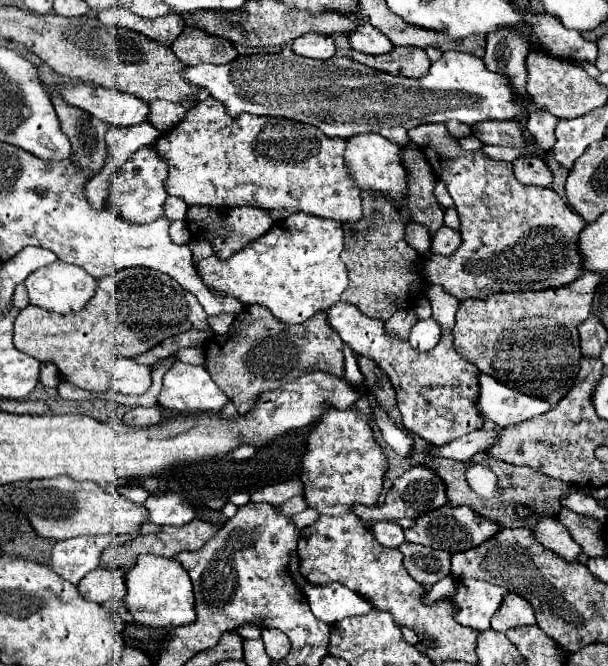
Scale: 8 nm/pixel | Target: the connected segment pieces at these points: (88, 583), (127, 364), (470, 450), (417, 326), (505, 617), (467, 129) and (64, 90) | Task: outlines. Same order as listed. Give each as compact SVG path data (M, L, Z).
M95 568L77 584L79 594L85 600L91 600L95 604L105 604L109 600L123 602L127 588L123 582L123 570L107 570L107 568Z
M117 358L111 370L111 390L121 394L143 394L151 386L151 370L133 358Z
M493 428L489 432L485 430L475 430L471 434L465 434L463 438L457 438L445 446L433 446L431 454L437 458L451 458L451 460L461 460L467 462L471 460L477 452L485 450L487 444L493 444L493 438L497 438L495 434L499 432L499 428Z
M433 318L417 320L409 332L409 344L419 352L427 352L439 344L441 334L443 334L443 330Z
M505 594L499 610L493 614L493 630L507 632L509 628L515 626L525 626L525 624L535 624L535 612L533 606L517 596L517 594Z
M447 122L447 128L449 128L449 132L451 132L453 136L457 136L457 138L467 138L467 136L471 136L471 126L467 126L467 124Z
M53 86L69 104L93 114L113 126L135 126L149 120L149 104L133 94L107 90L101 86Z

